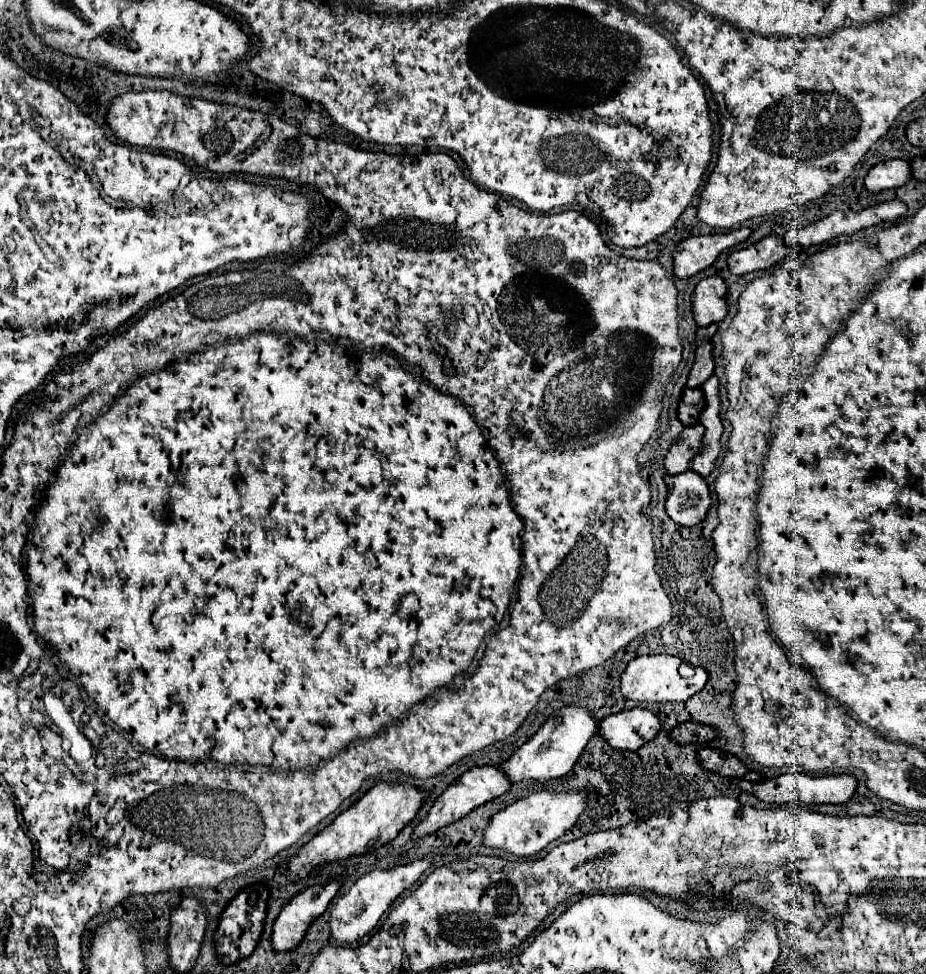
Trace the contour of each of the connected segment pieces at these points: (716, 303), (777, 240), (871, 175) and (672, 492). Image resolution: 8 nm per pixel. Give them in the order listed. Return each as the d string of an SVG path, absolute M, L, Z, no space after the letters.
M720 277L702 279L692 295L692 315L700 327L718 323L726 317L726 285Z
M770 235L746 249L734 251L728 257L728 269L734 275L744 275L758 269L768 269L780 261L784 261L788 255L792 255L792 247L784 245L782 237Z
M888 159L888 161L874 165L868 171L864 185L868 191L878 193L884 189L902 187L902 185L906 185L908 179L910 179L910 163L904 159Z
M694 471L666 475L664 481L668 487L664 505L668 517L682 527L698 525L710 509L710 491L706 481Z

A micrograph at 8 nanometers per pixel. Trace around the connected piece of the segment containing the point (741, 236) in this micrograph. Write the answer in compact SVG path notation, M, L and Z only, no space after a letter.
M742 227L730 233L712 233L712 235L688 237L680 241L672 253L674 275L680 279L686 279L686 277L696 275L698 271L704 271L716 261L716 257L724 249L748 239L750 233L752 231L748 227Z

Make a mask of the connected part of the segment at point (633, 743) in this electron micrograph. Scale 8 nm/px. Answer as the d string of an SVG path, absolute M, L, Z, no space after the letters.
M630 709L608 715L598 723L598 735L614 749L636 751L660 731L658 717L648 709Z

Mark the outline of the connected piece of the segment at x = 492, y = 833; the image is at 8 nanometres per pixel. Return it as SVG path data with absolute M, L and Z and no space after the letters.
M538 791L498 811L486 825L480 845L504 849L516 857L532 857L538 851L542 851L548 843L552 843L554 839L562 837L568 829L572 829L584 809L586 809L584 791L568 791L568 793Z

